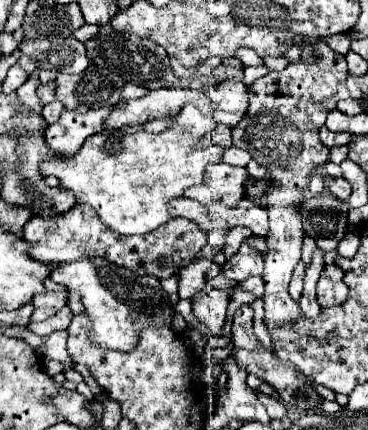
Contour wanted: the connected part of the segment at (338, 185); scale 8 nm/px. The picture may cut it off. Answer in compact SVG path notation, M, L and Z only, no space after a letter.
M327 179L327 185L331 189L331 193L343 201L349 199L351 195L351 185L345 181L345 179Z

